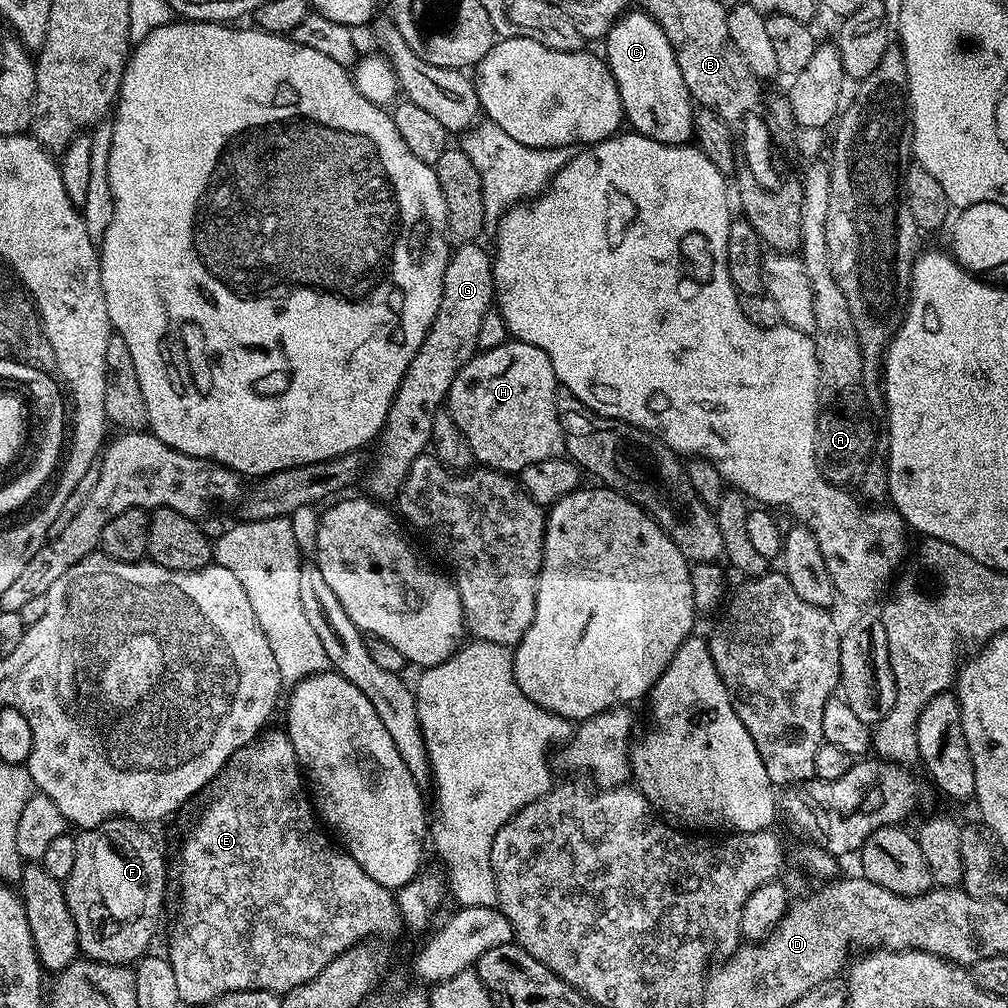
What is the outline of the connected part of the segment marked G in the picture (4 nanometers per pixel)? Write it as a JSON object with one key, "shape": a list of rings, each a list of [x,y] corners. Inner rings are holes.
{"shape":[[[480,242],[456,244],[448,257],[438,314],[434,314],[434,322],[398,386],[375,445],[376,457],[370,460],[362,476],[362,485],[368,491],[365,493],[377,501],[388,502],[391,496],[392,499],[399,497],[402,482],[406,474],[410,474],[410,466],[414,466],[414,458],[425,455],[429,447],[435,414],[441,411],[458,370],[478,351],[476,343],[482,317],[494,304],[492,256],[482,245]]]}

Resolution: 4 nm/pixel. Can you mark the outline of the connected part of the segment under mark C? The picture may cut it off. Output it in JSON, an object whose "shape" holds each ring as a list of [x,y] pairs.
{"shape":[[[628,10],[623,13],[619,18],[613,20],[611,28],[608,30],[607,36],[603,37],[602,45],[604,44],[604,52],[602,51],[603,59],[606,61],[608,68],[612,71],[614,82],[618,86],[618,94],[620,101],[624,107],[624,120],[629,124],[631,131],[641,132],[643,136],[654,138],[663,144],[686,144],[693,139],[693,115],[694,115],[694,101],[691,94],[688,93],[686,86],[686,78],[682,78],[682,70],[678,70],[678,62],[674,58],[674,50],[670,46],[670,42],[666,38],[666,34],[660,29],[660,24],[653,16],[648,15],[643,10]]]}

